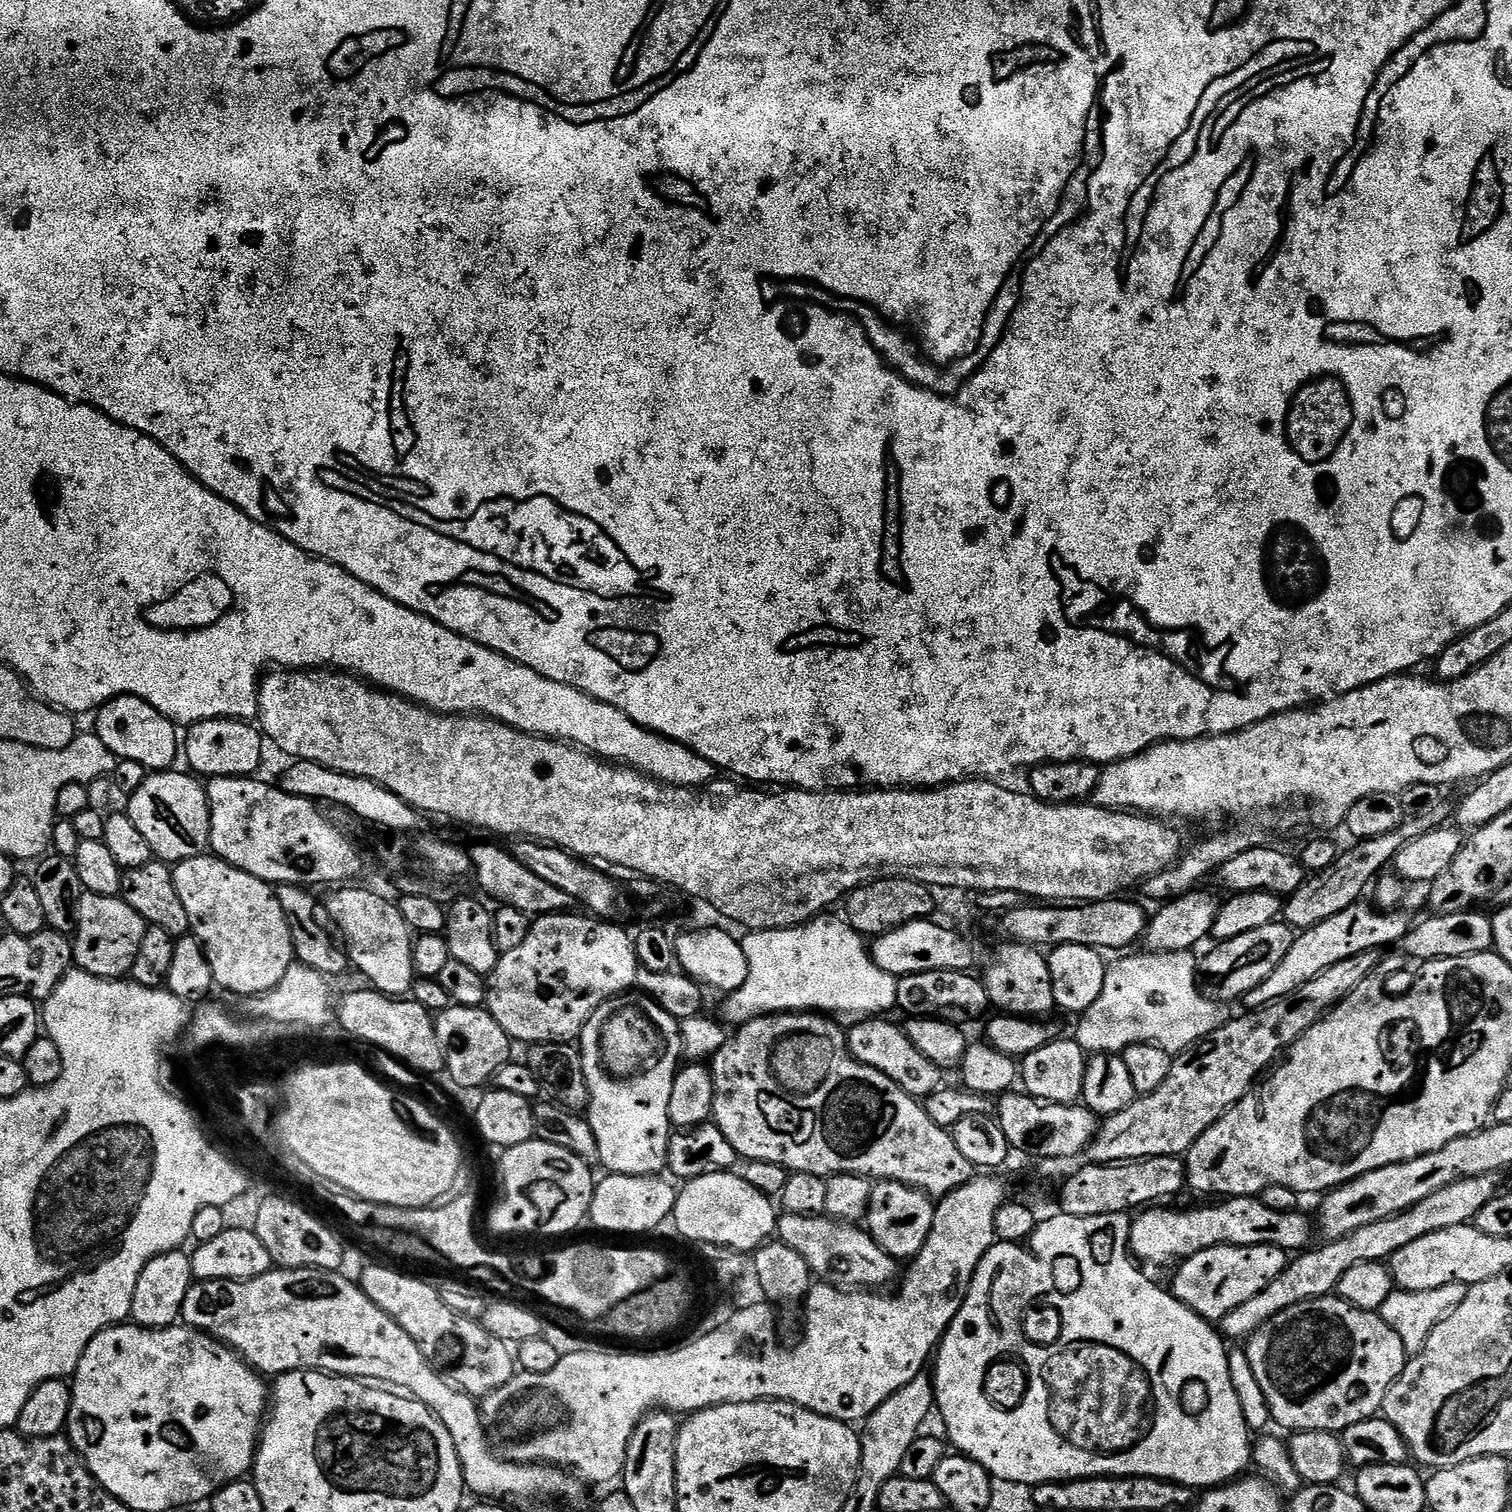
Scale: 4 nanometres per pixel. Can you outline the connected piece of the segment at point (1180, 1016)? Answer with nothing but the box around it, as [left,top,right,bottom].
[1074,958,1230,1054]

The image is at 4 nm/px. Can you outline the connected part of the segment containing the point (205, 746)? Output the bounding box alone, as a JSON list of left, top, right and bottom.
[182,720,264,777]

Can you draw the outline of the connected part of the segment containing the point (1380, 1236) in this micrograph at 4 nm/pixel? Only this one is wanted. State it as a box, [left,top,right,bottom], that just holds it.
[1219,1174,1498,1341]

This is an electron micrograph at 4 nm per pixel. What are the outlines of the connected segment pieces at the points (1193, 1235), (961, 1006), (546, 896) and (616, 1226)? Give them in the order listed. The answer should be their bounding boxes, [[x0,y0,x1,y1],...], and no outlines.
[[1130,1196,1310,1265],[895,970,990,1026],[468,842,580,916],[588,1174,677,1232]]

